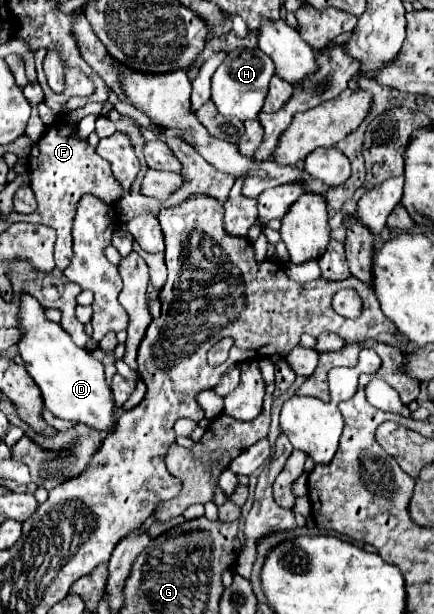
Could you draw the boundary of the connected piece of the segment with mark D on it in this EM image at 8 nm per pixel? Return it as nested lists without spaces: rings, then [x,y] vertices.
[[[20,294],[18,328],[22,330],[22,338],[16,346],[28,374],[34,378],[42,392],[44,406],[58,418],[88,424],[96,430],[110,430],[116,422],[116,404],[104,380],[102,364],[88,350],[78,348],[68,332],[64,332],[58,322],[50,322],[44,312],[46,310],[32,294]]]

